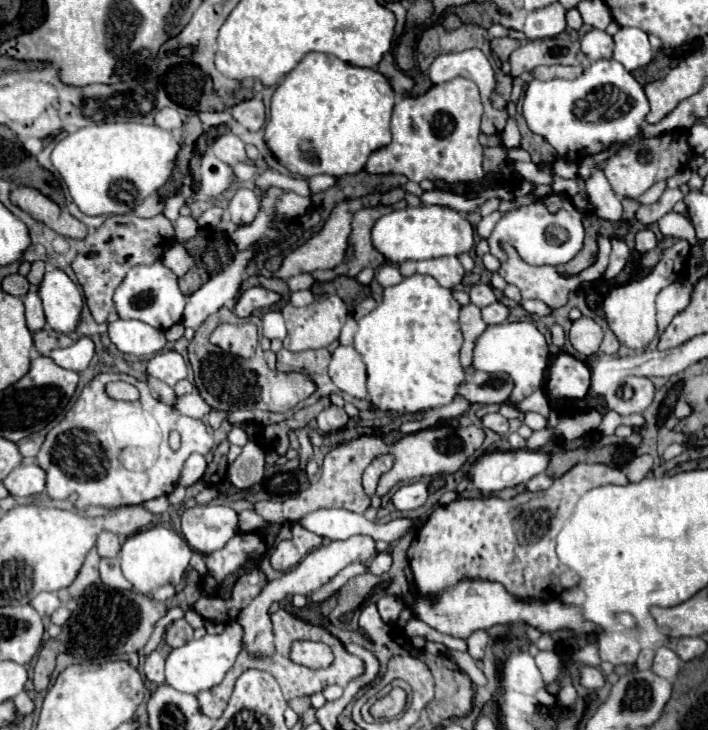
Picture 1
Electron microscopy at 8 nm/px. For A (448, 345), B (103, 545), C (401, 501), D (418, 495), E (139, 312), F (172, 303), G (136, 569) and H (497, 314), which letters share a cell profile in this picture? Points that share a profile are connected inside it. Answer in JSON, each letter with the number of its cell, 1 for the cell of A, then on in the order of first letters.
{"A":1,"B":2,"C":3,"D":3,"E":4,"F":4,"G":5,"H":6}

